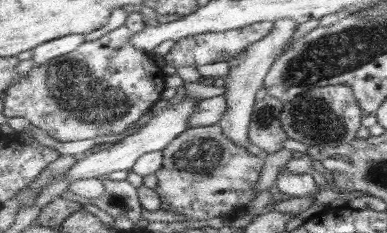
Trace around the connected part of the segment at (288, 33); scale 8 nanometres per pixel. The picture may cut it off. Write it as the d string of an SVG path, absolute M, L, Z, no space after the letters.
M278 19L274 22L274 29L265 39L255 42L253 46L247 47L247 51L243 55L237 55L235 59L228 62L229 71L224 77L226 91L223 93L227 100L227 111L219 124L225 135L241 147L248 149L248 145L253 144L250 141L250 125L257 91L264 85L264 79L277 59L286 51L286 46L292 42L297 27L299 27L299 22L294 19Z

